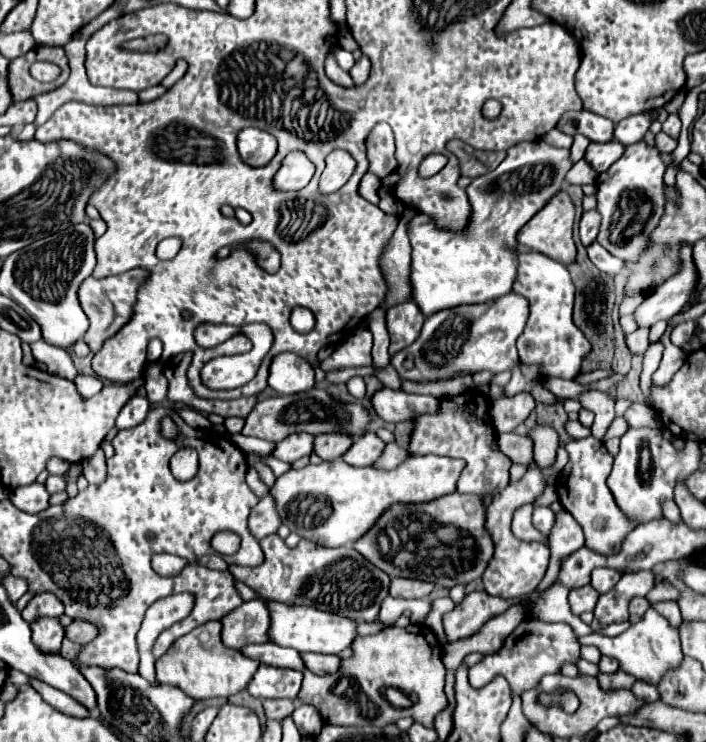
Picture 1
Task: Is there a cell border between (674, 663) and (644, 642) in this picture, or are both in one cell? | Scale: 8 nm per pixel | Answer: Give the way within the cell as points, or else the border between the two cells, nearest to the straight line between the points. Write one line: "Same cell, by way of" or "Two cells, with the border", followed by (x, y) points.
Same cell, by way of (647, 658)

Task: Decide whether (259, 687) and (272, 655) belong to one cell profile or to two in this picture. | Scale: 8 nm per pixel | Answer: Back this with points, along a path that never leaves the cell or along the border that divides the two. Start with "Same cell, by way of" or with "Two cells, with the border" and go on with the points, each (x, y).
Two cells, with the border (260, 664), (267, 664), (268, 666), (275, 666), (276, 668), (303, 671)

